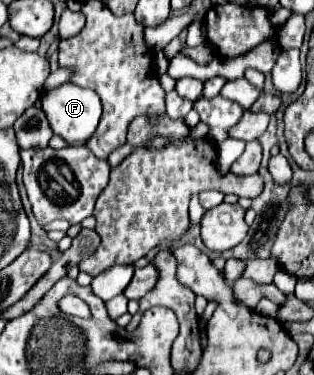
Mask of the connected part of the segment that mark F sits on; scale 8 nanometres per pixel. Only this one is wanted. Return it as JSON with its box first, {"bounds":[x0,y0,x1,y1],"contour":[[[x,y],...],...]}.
{"bounds":[41,84,101,146],"contour":[[[63,84],[53,92],[43,94],[41,106],[47,114],[47,120],[53,128],[53,132],[57,136],[61,136],[69,146],[75,144],[85,144],[85,140],[89,140],[89,136],[93,136],[93,132],[97,130],[97,124],[101,120],[101,100],[93,90],[75,86],[75,84]]]}

